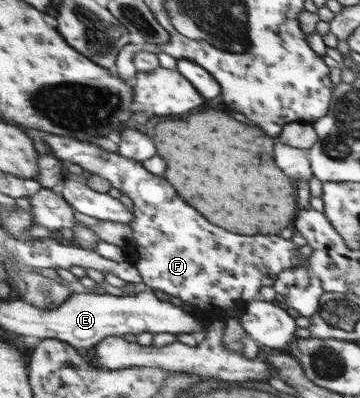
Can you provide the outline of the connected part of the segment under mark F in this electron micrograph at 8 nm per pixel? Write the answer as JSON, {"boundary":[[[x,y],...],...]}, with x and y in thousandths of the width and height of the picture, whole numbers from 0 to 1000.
{"boundary":[[[117,337],[158,394],[303,452],[339,490],[364,495],[375,548],[358,565],[372,580],[350,628],[358,656],[383,671],[417,724],[581,779],[592,779],[592,769],[625,779],[681,774],[697,756],[728,754],[725,724],[761,719],[772,693],[797,676],[861,666],[858,648],[825,641],[831,621],[806,601],[761,588],[669,593],[586,563],[497,492],[469,452],[419,437],[392,407],[325,382],[297,382],[247,354]]]}

